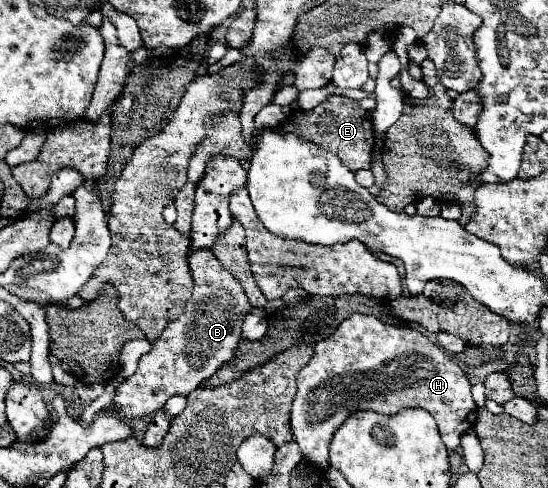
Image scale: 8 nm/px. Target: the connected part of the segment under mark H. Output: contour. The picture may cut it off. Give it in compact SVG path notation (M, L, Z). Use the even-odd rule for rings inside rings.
M351 315L345 319L331 337L315 345L315 355L297 375L297 393L291 409L291 429L295 441L303 453L303 459L315 467L325 469L329 455L329 441L337 427L355 411L375 411L381 415L397 415L399 411L421 407L429 411L441 431L443 443L449 451L459 447L459 439L475 423L471 381L463 367L447 355L439 345L429 341L423 333L413 327L395 327L381 323L377 317Z

